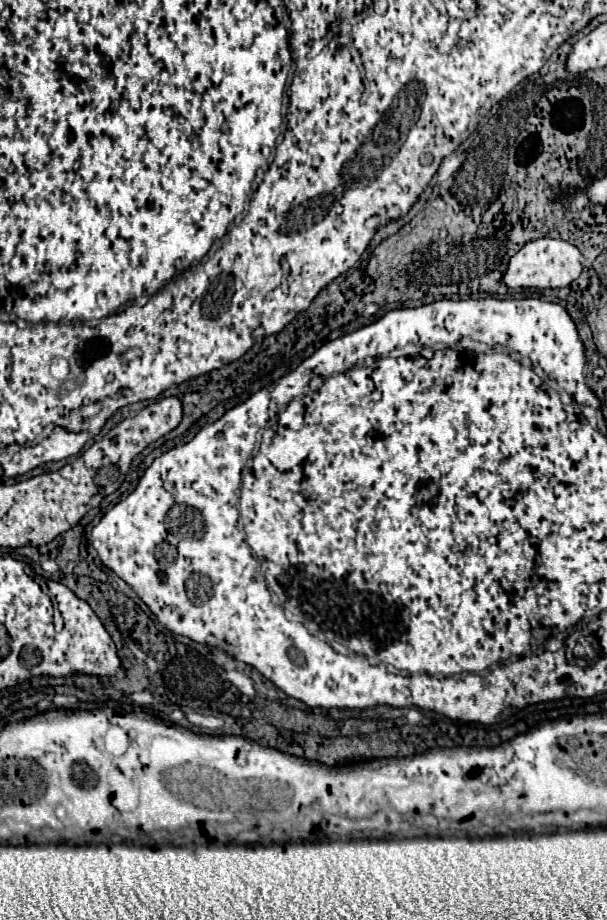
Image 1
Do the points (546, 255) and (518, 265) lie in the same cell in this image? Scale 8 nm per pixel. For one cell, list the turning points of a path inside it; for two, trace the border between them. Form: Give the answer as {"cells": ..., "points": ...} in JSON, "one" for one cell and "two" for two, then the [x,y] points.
{"cells":"one","points":[[532,261]]}

